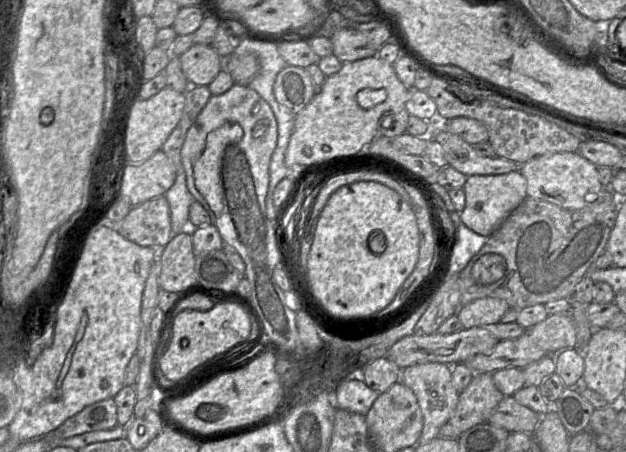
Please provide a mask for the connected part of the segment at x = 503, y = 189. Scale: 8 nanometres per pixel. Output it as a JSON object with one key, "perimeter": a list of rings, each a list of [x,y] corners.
{"perimeter":[[[519,170],[499,175],[467,176],[461,222],[478,235],[490,237],[527,197],[527,181]]]}

